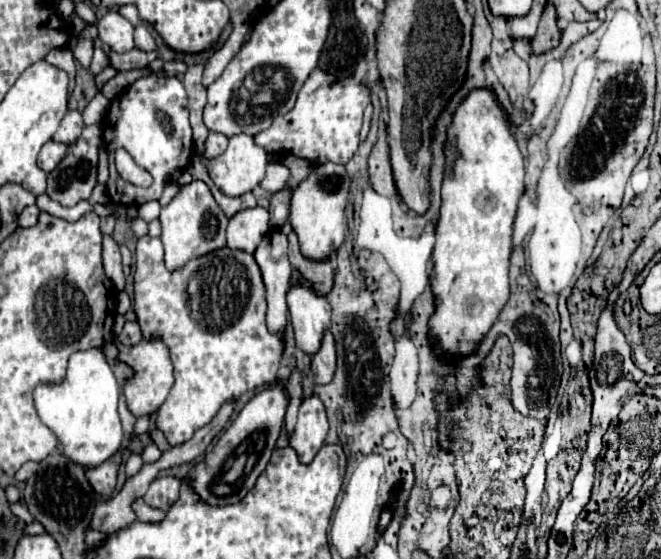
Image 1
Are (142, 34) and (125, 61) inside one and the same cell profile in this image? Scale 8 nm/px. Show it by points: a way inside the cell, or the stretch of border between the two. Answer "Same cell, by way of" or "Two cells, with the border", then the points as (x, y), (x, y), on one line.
Two cells, with the border (135, 48), (137, 48), (138, 50), (143, 50), (144, 52), (153, 52), (154, 50), (158, 49)

